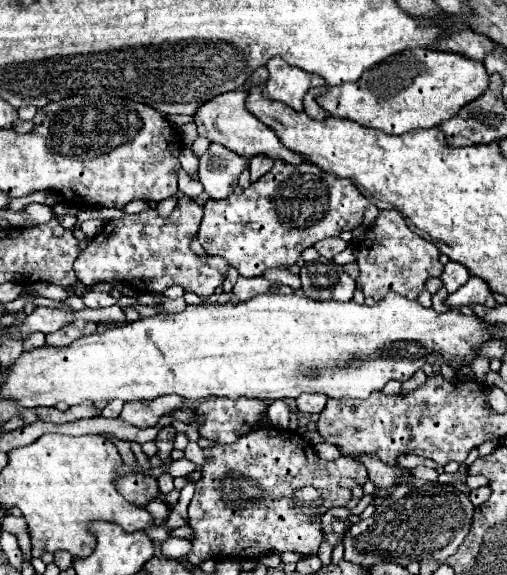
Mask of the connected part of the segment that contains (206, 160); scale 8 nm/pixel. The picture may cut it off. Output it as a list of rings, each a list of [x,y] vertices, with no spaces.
[[[210,144],[200,158],[198,178],[204,184],[204,192],[212,200],[222,200],[230,196],[238,186],[238,176],[246,168],[248,160],[230,152],[220,144]]]

